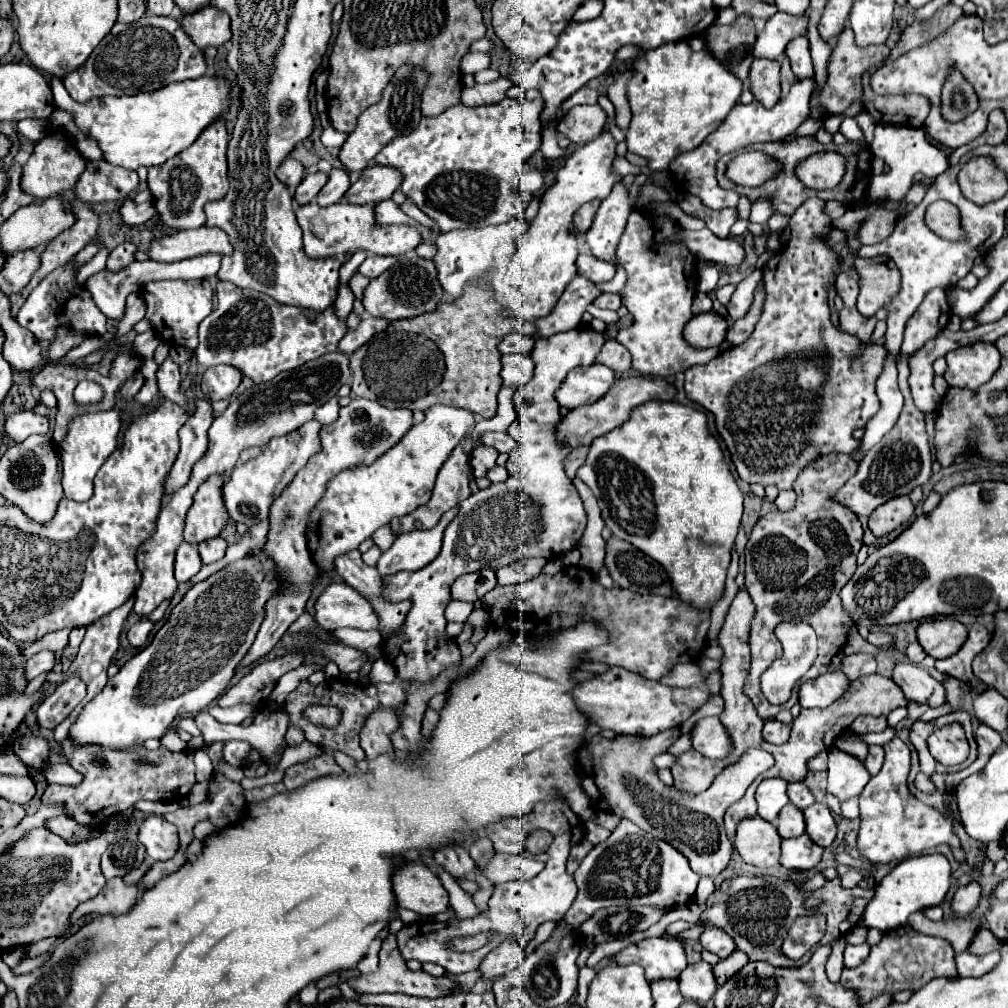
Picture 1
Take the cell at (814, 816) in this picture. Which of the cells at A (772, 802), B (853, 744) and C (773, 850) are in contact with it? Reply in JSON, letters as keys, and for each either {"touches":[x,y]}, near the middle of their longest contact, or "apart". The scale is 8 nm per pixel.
{"A":"apart","B":"apart","C":"apart"}

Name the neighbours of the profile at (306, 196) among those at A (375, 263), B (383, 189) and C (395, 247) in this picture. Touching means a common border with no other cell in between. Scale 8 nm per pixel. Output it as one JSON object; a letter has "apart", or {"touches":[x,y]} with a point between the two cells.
{"A":"apart","B":"apart","C":{"touches":[306,203]}}

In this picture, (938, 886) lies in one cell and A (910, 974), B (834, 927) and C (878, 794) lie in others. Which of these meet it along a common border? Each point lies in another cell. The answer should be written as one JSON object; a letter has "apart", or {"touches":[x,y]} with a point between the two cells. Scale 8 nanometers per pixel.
{"A":{"touches":[895,928]},"B":{"touches":[866,905]},"C":{"touches":[914,855]}}

